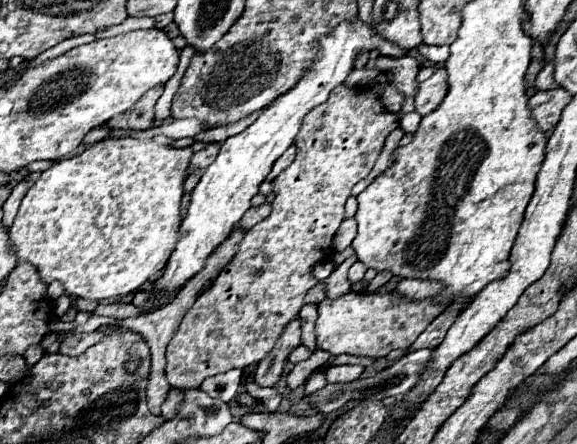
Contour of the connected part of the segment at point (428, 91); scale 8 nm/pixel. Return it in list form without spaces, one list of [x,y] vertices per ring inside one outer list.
[[[436,65],[434,75],[418,85],[418,91],[414,95],[416,113],[426,115],[432,109],[436,109],[440,105],[440,101],[444,99],[446,91],[448,91],[448,87],[446,87],[446,71],[444,71],[442,65]]]

